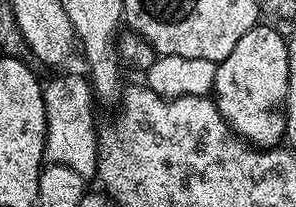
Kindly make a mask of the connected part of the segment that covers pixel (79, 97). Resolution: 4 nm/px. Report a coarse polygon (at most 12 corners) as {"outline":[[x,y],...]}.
{"outline":[[83,76],[46,82],[48,164],[98,172],[94,92]]}

